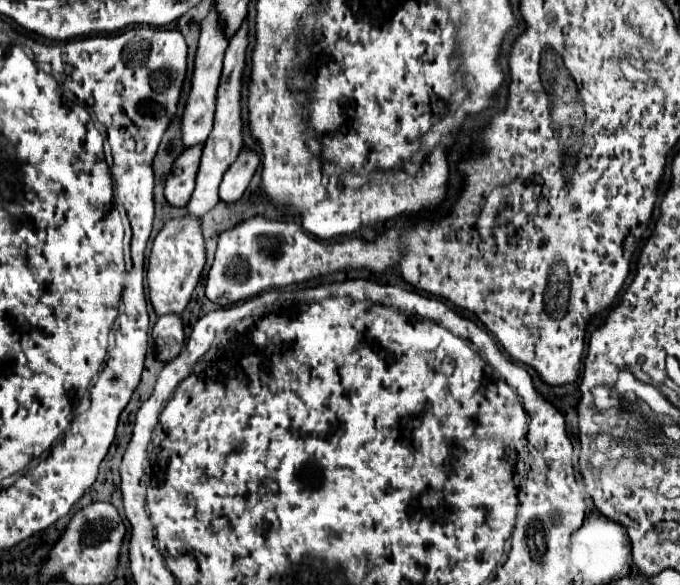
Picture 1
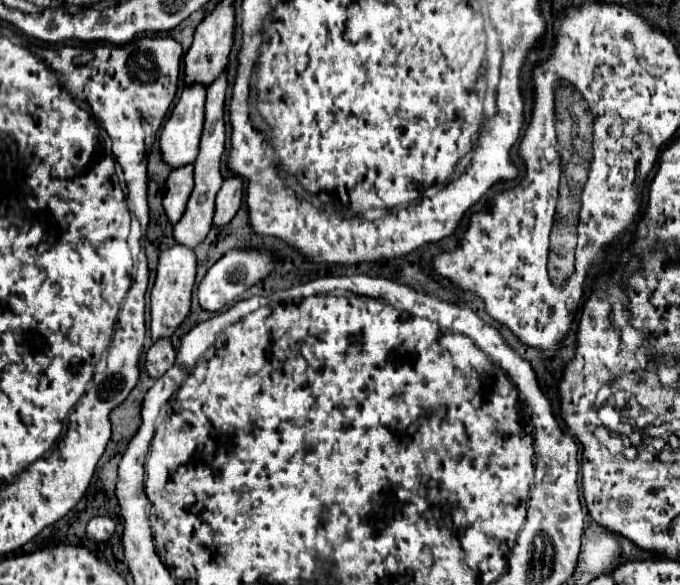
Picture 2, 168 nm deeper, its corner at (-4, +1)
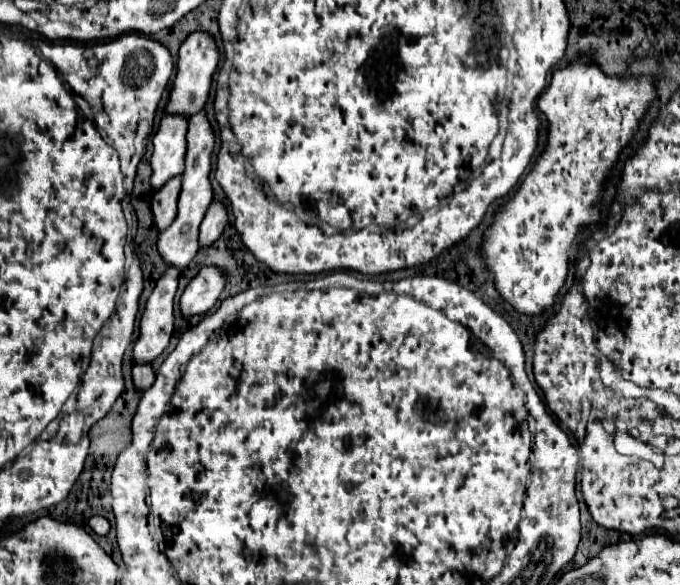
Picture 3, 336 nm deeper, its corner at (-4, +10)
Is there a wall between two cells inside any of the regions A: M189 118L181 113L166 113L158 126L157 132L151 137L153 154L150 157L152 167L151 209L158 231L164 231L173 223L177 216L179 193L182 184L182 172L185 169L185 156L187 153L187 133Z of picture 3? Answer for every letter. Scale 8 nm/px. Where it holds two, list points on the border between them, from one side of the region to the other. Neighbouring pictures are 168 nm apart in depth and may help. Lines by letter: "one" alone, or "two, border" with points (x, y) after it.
A: two, border (181, 174), (175, 174), (152, 192)

